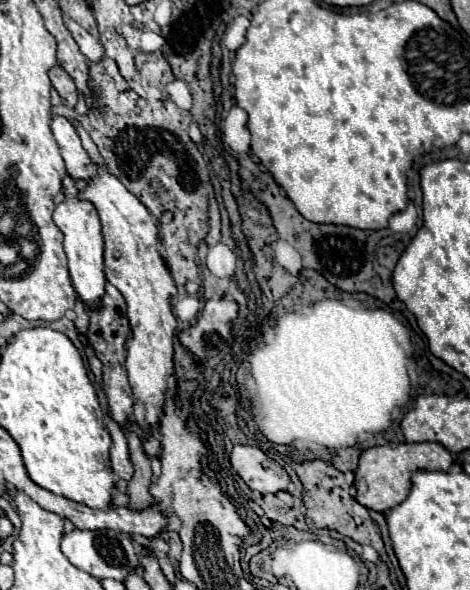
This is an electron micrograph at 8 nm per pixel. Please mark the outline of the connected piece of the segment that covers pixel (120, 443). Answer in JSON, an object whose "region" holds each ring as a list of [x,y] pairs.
{"region":[[[110,420],[108,424],[108,430],[112,434],[112,450],[110,450],[110,460],[112,460],[112,470],[116,476],[124,478],[124,480],[130,480],[130,476],[134,474],[134,466],[130,462],[130,452],[128,452],[128,442],[126,442],[126,436],[124,432],[120,430],[120,426]]]}

